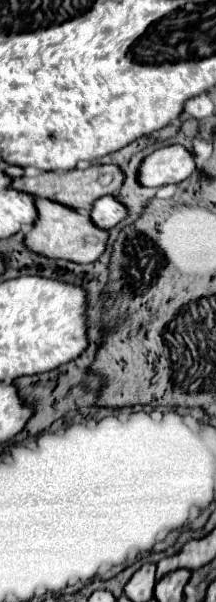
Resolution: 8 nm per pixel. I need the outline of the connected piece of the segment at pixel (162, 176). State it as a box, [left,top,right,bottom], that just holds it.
[139,145,197,187]

